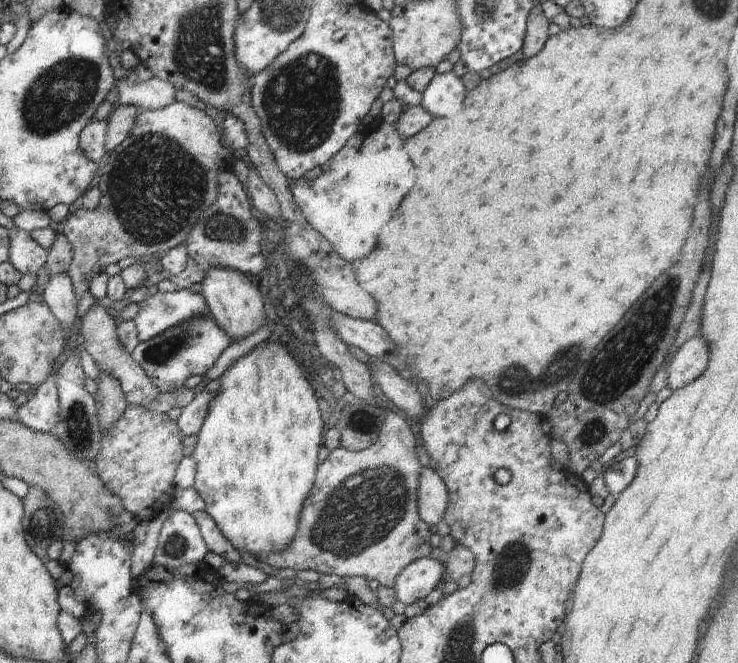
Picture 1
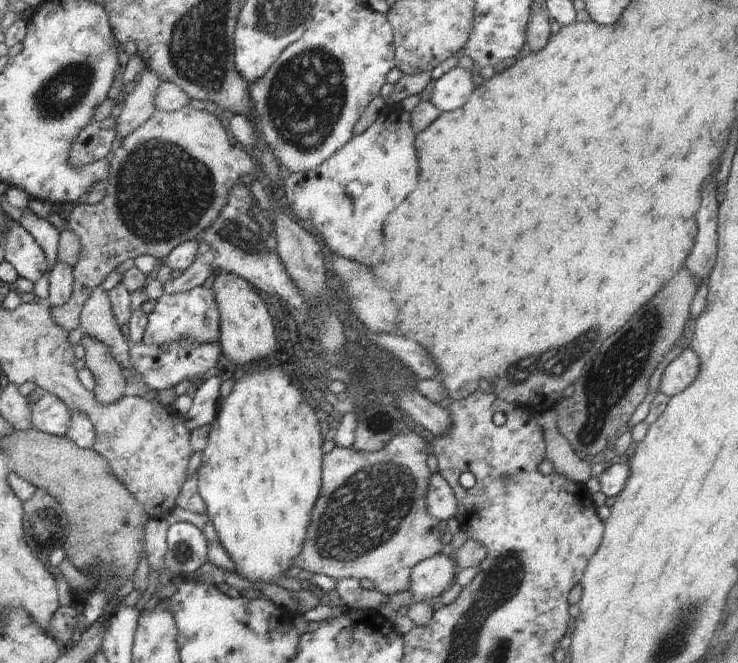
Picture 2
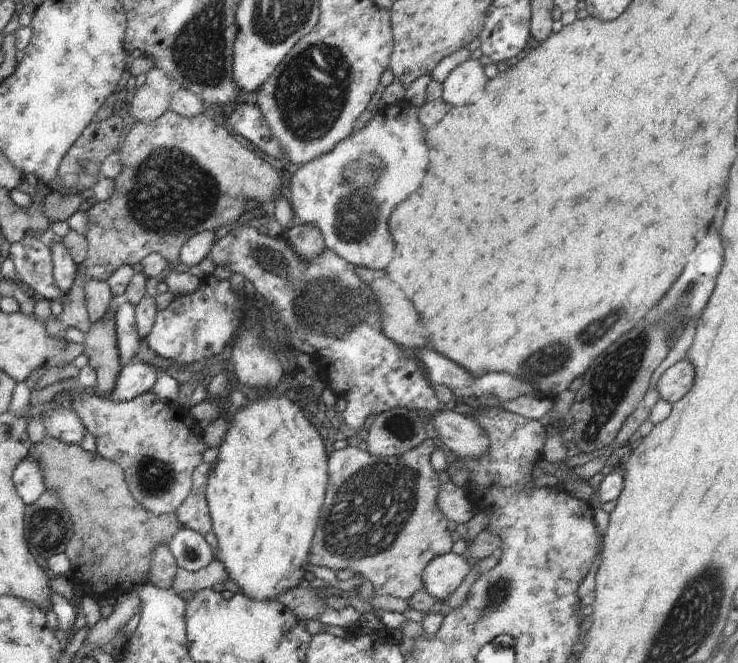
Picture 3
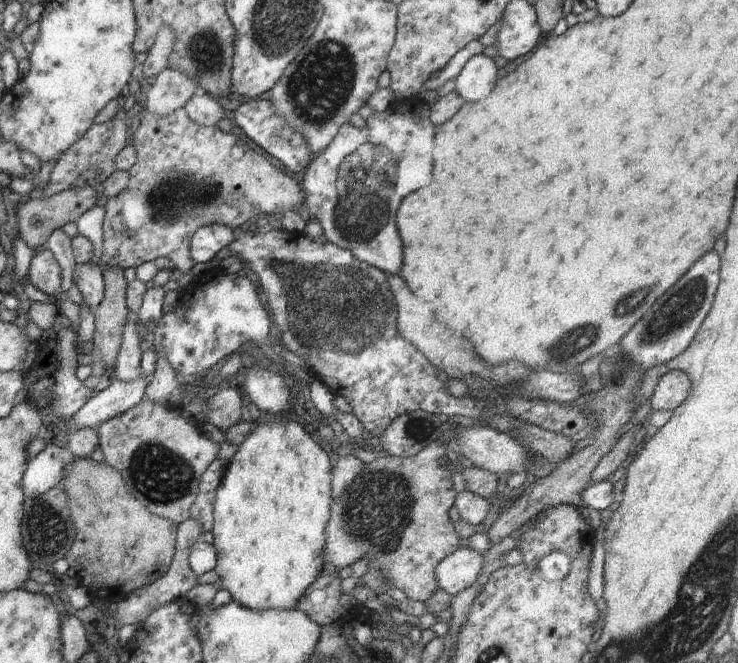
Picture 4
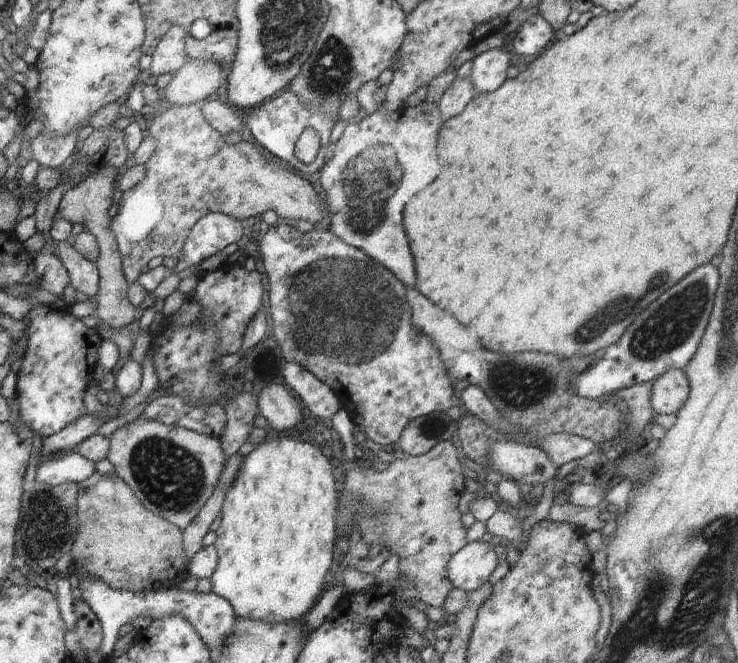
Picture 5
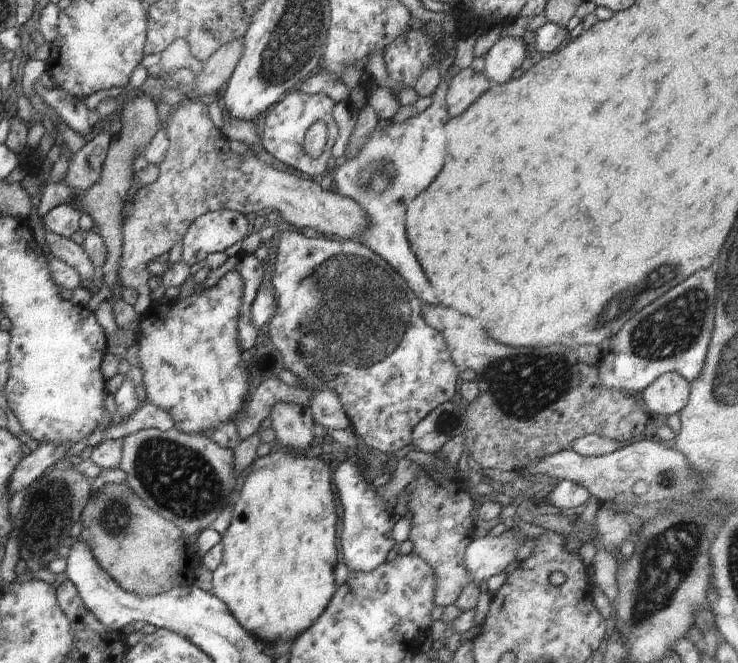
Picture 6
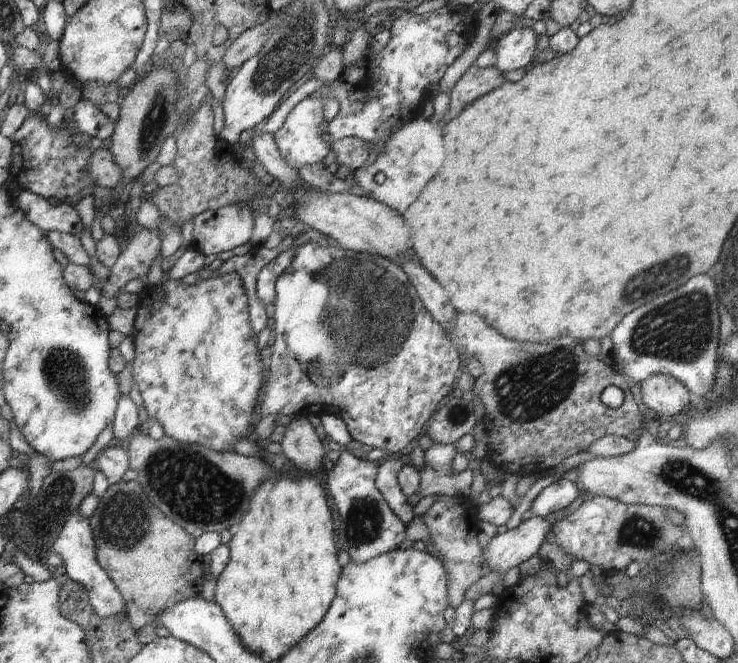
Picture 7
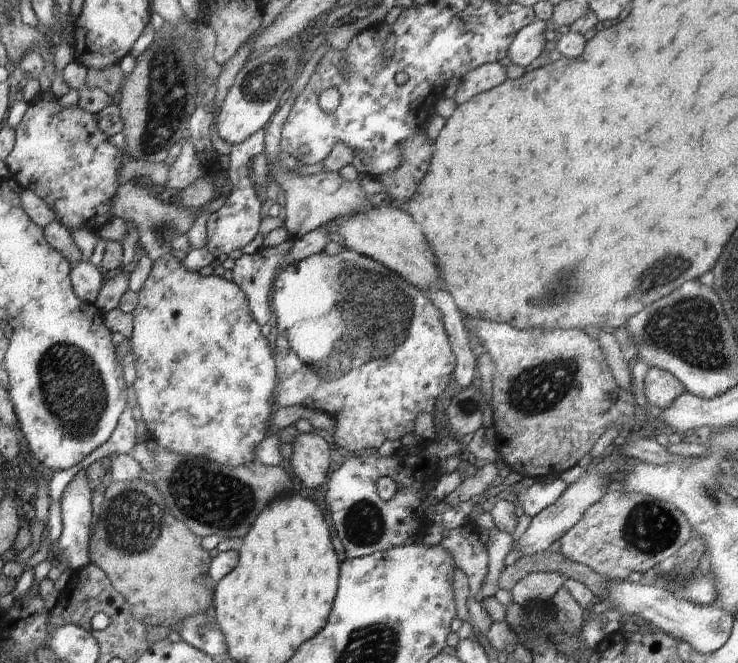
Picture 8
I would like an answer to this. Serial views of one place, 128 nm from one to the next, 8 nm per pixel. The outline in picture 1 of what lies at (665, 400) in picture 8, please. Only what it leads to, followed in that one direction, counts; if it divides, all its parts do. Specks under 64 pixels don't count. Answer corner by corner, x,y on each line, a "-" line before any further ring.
699,332
673,354
668,366
668,385
673,392
697,380
708,366
710,348

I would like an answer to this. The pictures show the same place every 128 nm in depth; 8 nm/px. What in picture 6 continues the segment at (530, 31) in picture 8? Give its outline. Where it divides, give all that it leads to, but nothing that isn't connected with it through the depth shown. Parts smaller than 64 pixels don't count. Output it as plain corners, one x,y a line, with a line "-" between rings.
502,37
485,54
486,63
482,73
492,83
501,85
512,78
512,74
522,66
528,46
522,39

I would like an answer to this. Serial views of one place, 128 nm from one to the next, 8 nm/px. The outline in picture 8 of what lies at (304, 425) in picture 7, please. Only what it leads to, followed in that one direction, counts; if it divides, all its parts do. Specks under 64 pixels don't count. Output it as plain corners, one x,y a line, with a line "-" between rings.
299,431
291,445
290,464
302,484
315,489
326,482
333,447
315,432

